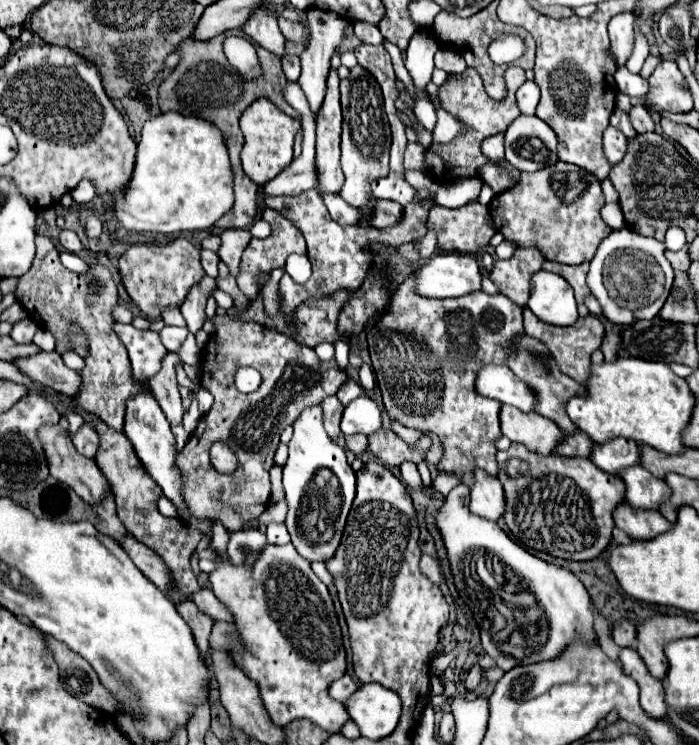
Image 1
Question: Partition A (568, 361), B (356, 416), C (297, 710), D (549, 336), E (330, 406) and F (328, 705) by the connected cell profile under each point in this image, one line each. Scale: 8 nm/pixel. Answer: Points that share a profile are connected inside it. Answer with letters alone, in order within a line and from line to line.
A D
B
C F
E

